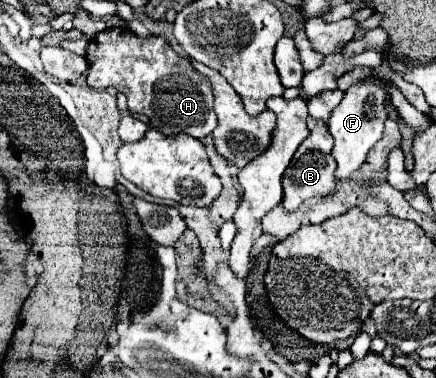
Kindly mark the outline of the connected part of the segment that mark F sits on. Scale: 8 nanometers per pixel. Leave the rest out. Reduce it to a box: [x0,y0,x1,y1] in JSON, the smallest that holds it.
[330,79,388,177]

